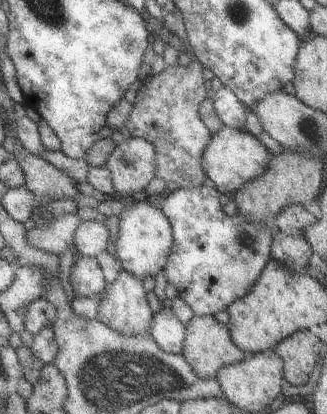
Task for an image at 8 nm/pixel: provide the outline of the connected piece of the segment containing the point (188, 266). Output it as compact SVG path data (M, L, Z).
M208 180L197 187L181 187L163 194L160 199L160 212L171 226L172 246L167 254L163 274L176 290L176 295L190 308L193 316L214 316L216 312L234 302L250 290L260 271L271 259L270 229L266 223L251 223L238 215L227 216L218 203L219 192Z

